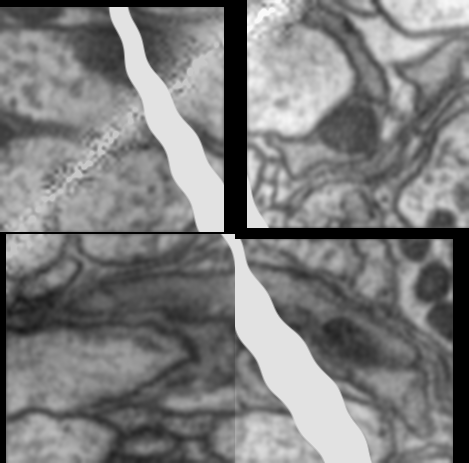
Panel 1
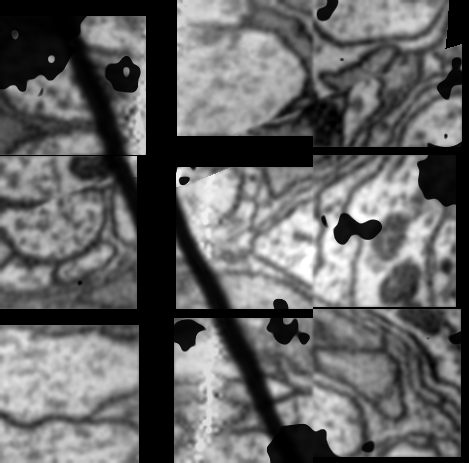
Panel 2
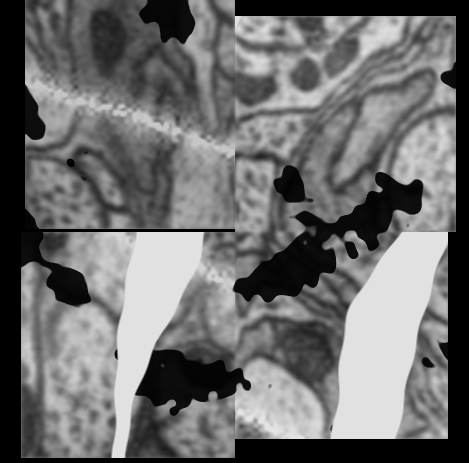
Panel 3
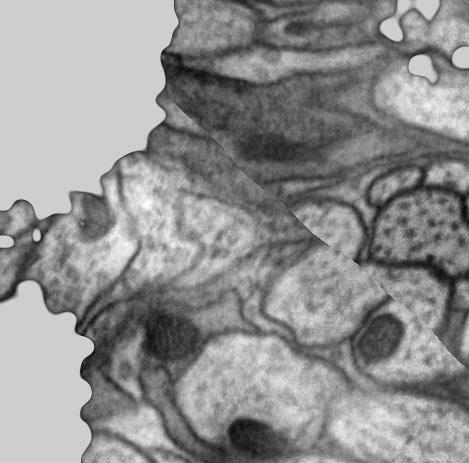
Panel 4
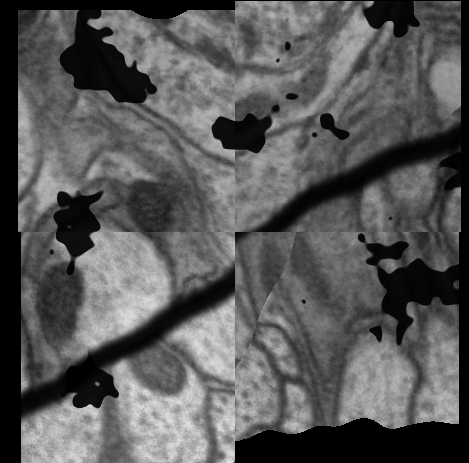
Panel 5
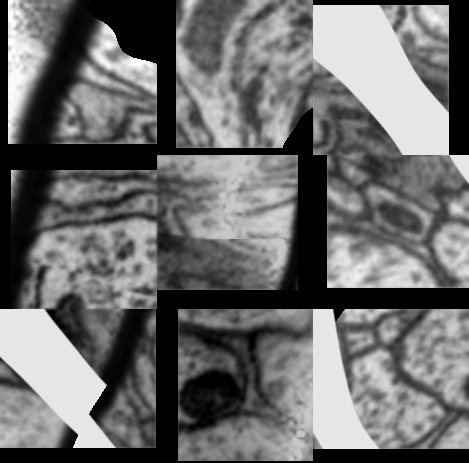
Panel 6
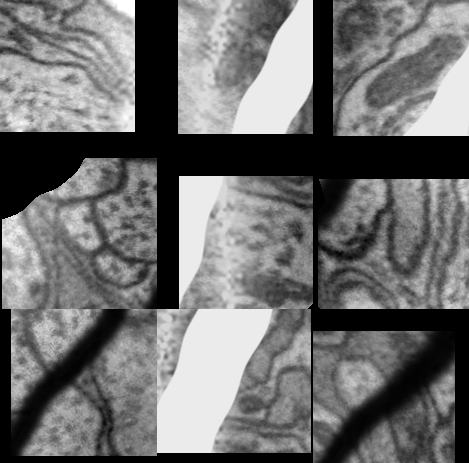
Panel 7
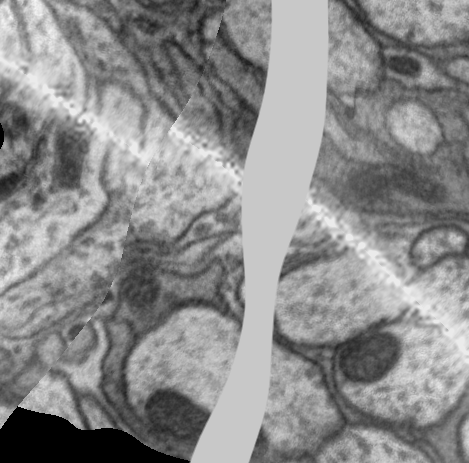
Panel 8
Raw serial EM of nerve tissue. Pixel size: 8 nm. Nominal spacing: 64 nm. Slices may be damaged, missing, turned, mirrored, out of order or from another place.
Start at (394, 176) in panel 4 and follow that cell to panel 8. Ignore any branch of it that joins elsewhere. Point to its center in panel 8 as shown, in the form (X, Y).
(431, 245)

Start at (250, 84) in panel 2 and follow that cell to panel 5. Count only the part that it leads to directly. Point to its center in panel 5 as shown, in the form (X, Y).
(108, 287)

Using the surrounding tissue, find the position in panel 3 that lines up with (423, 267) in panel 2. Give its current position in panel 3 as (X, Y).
(286, 53)

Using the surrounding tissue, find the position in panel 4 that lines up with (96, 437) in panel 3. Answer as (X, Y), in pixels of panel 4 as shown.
(449, 425)

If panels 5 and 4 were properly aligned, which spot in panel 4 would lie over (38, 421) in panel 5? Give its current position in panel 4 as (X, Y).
(429, 461)

